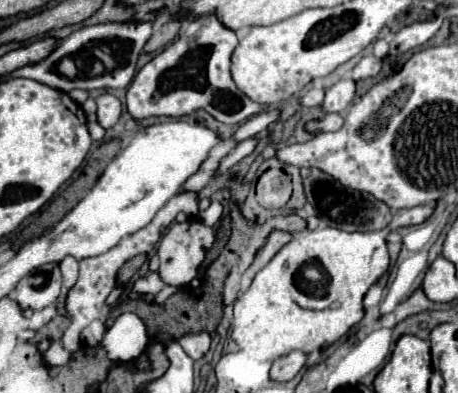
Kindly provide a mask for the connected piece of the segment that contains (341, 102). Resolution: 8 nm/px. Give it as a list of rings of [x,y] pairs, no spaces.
[[[343,79],[325,91],[325,99],[321,107],[327,113],[343,113],[353,101],[353,97],[355,97],[355,81]]]

